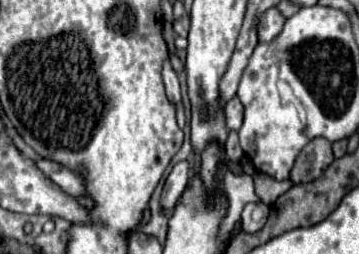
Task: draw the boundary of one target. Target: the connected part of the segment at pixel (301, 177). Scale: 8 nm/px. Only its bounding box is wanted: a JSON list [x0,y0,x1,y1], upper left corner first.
[291,137,333,183]

